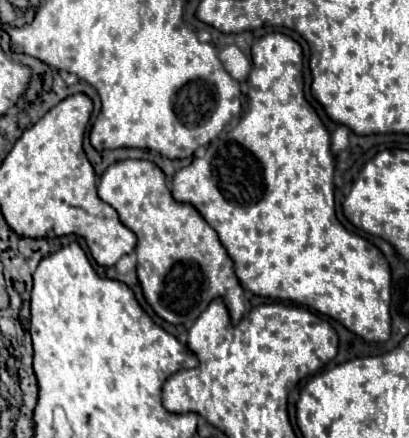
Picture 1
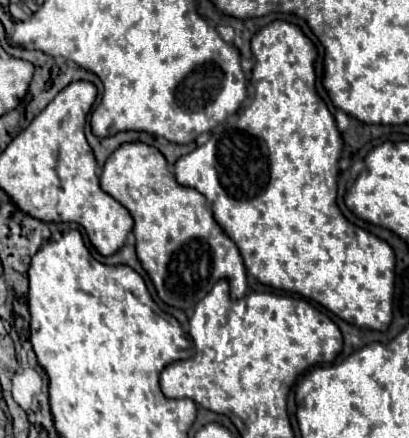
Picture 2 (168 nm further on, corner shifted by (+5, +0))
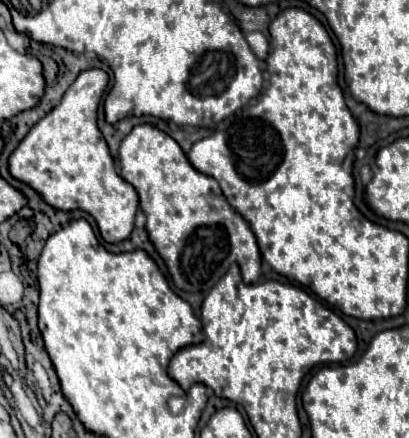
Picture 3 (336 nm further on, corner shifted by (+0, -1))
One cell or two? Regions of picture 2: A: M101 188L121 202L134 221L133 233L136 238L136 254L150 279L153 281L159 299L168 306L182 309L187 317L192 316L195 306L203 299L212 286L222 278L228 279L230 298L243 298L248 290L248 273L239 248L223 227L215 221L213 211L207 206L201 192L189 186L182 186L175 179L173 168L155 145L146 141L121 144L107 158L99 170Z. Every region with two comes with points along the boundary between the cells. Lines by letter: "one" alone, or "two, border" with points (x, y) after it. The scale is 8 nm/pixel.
A: one

